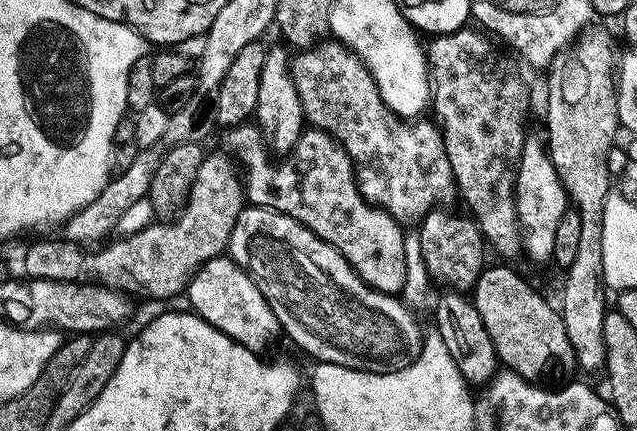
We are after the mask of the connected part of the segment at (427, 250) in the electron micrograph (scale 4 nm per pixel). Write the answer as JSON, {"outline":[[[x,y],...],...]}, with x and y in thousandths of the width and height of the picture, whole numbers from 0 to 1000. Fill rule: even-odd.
{"outline":[[[694,490],[675,492],[656,522],[655,545],[661,561],[661,599],[667,603],[672,640],[684,661],[697,659],[697,671],[733,682],[744,671],[749,645],[761,619],[758,543],[744,508],[732,499],[730,503],[706,501],[705,494]]]}

